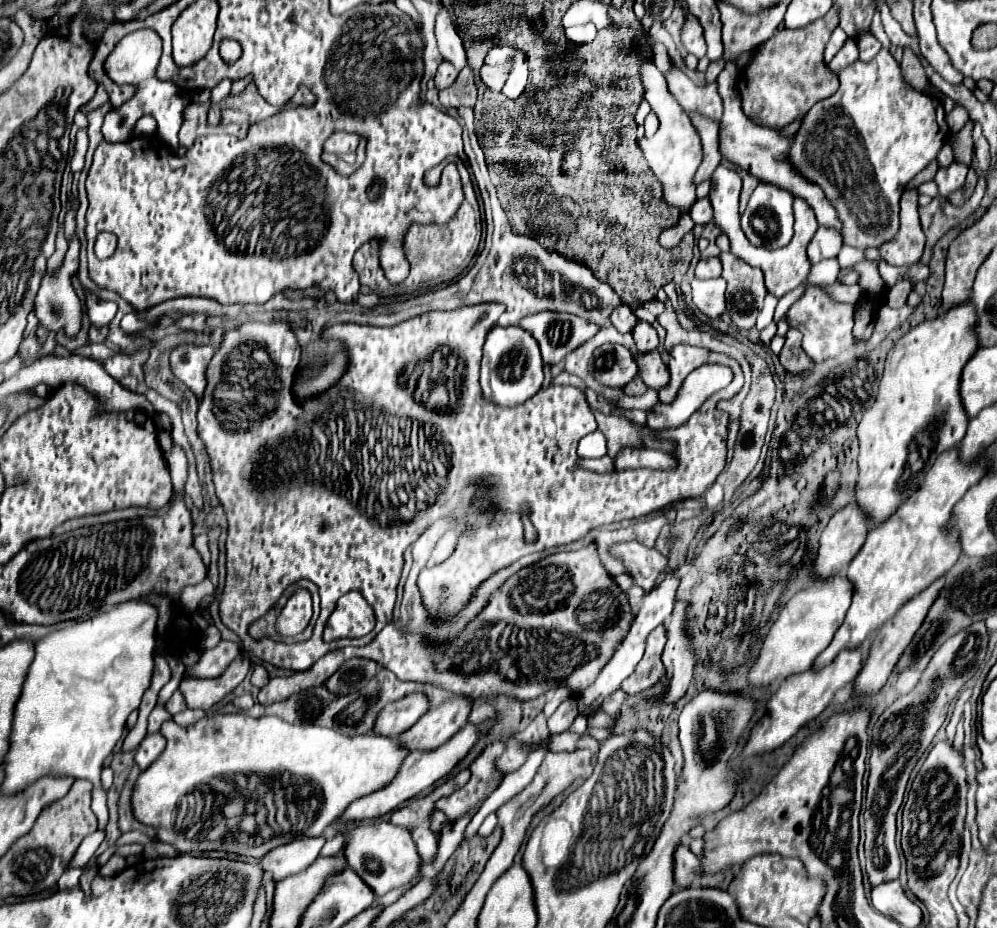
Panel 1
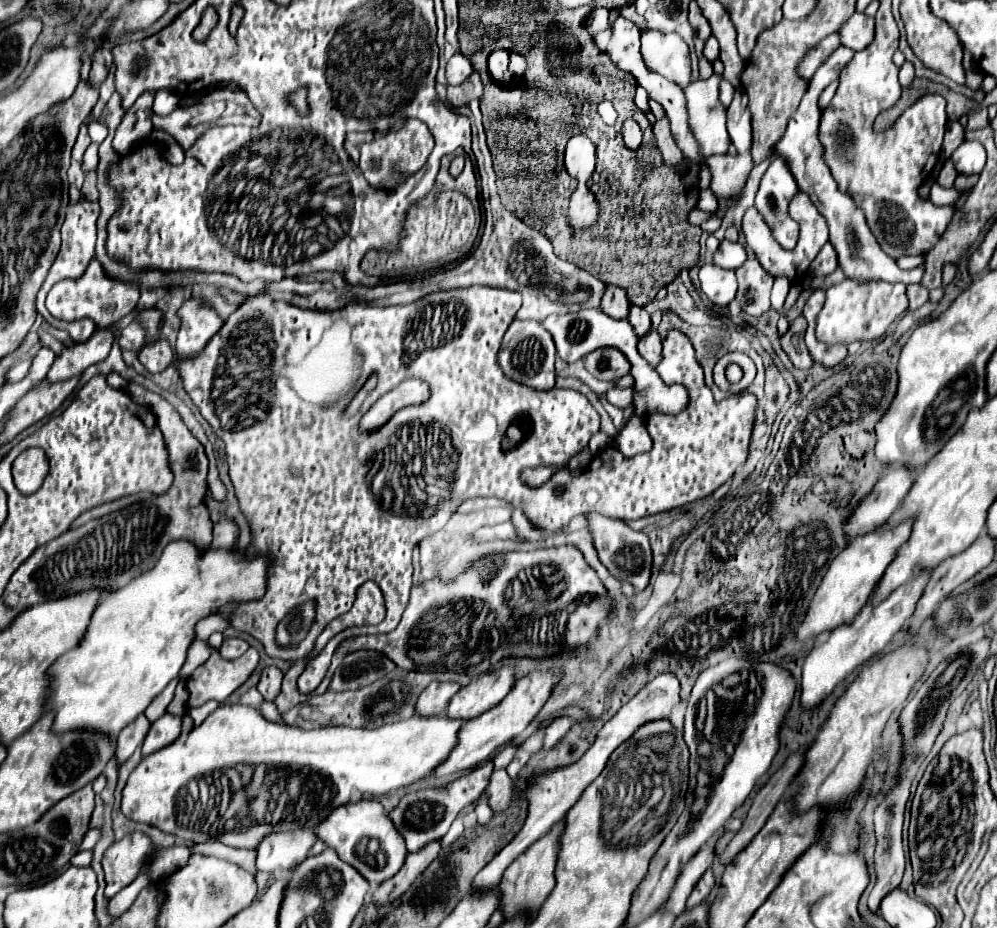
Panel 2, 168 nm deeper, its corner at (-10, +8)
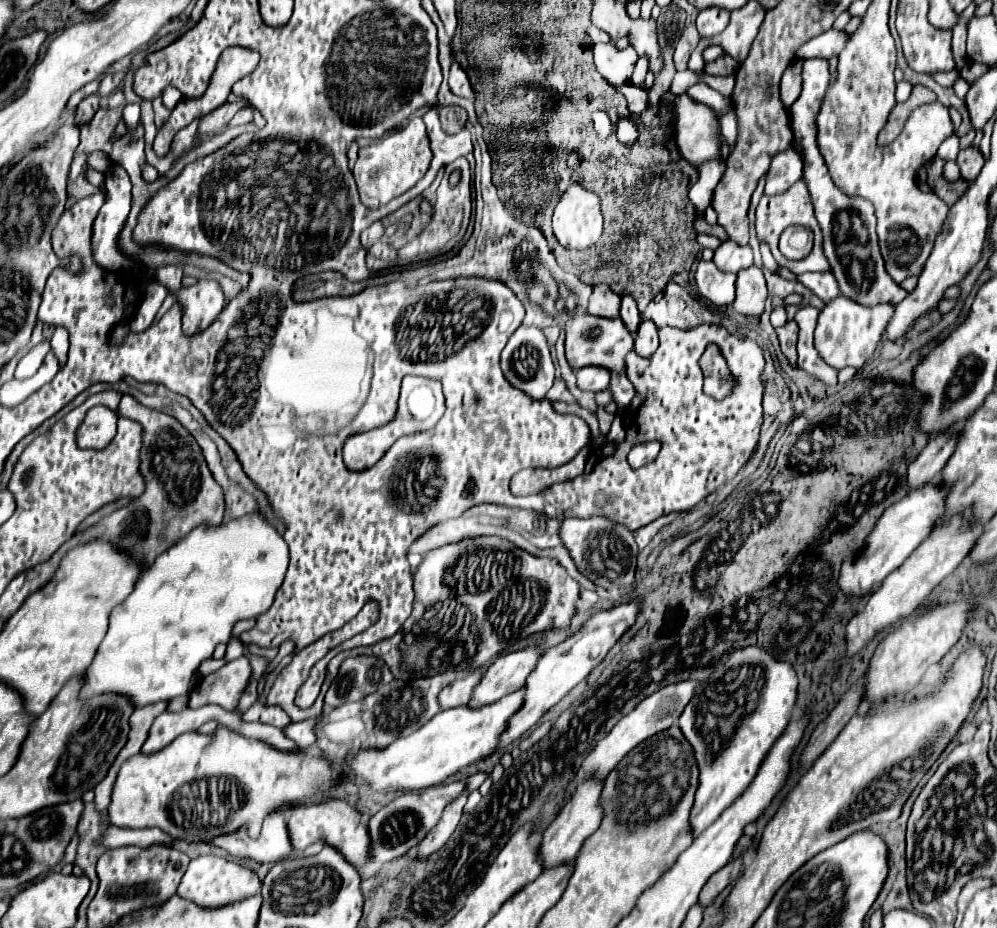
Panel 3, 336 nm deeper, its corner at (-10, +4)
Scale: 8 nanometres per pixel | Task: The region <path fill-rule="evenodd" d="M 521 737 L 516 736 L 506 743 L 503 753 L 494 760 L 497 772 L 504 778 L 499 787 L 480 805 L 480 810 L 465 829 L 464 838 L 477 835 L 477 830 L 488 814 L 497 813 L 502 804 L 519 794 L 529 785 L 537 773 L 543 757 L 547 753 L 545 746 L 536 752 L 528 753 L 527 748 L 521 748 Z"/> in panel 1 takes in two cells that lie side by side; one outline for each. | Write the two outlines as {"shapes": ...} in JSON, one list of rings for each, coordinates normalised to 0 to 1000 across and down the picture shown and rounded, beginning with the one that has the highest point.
{"shapes":[[[[518,793],[511,797],[508,801],[507,808],[505,811],[499,815],[497,819],[495,819],[495,824],[497,827],[498,832],[502,832],[504,836],[508,834],[512,834],[516,830],[520,830],[527,819],[530,817],[530,809],[529,806],[523,806],[523,794]]],[[[547,804],[542,805],[538,810],[530,814],[529,819],[520,830],[516,830],[504,838],[501,848],[481,867],[481,873],[479,873],[471,888],[467,891],[465,903],[477,901],[480,890],[482,890],[489,877],[498,876],[498,872],[504,866],[509,865],[515,858],[524,853],[531,846],[548,811]]]]}

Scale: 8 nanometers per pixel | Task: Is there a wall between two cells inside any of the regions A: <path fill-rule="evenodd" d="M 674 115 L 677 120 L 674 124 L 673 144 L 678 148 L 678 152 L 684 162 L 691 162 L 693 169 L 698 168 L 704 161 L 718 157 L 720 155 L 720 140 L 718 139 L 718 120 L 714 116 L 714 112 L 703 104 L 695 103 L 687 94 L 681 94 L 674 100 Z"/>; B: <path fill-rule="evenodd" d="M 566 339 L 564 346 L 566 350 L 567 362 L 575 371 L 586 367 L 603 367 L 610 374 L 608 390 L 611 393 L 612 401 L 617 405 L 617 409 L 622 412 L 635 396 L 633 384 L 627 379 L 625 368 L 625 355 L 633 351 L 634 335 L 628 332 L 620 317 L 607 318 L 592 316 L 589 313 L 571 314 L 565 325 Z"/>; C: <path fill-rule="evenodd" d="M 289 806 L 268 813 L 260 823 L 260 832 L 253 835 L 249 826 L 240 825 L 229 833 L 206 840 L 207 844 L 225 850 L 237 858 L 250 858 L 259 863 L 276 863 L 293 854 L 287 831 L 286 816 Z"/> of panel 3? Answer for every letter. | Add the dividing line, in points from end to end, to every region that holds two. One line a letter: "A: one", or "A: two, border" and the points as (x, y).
A: one
B: one
C: one

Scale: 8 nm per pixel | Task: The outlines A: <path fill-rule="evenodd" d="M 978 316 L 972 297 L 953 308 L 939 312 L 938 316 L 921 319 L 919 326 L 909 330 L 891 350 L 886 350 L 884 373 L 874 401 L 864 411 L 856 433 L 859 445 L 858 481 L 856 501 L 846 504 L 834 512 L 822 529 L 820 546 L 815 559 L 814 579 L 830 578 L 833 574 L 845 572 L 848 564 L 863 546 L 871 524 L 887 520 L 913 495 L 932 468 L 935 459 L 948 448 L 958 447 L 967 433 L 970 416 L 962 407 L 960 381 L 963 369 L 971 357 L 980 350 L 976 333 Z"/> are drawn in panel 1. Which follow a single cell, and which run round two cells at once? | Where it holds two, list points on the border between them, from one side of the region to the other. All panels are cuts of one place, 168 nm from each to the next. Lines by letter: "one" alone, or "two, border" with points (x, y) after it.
A: two, border (856, 500), (856, 503), (872, 523)

